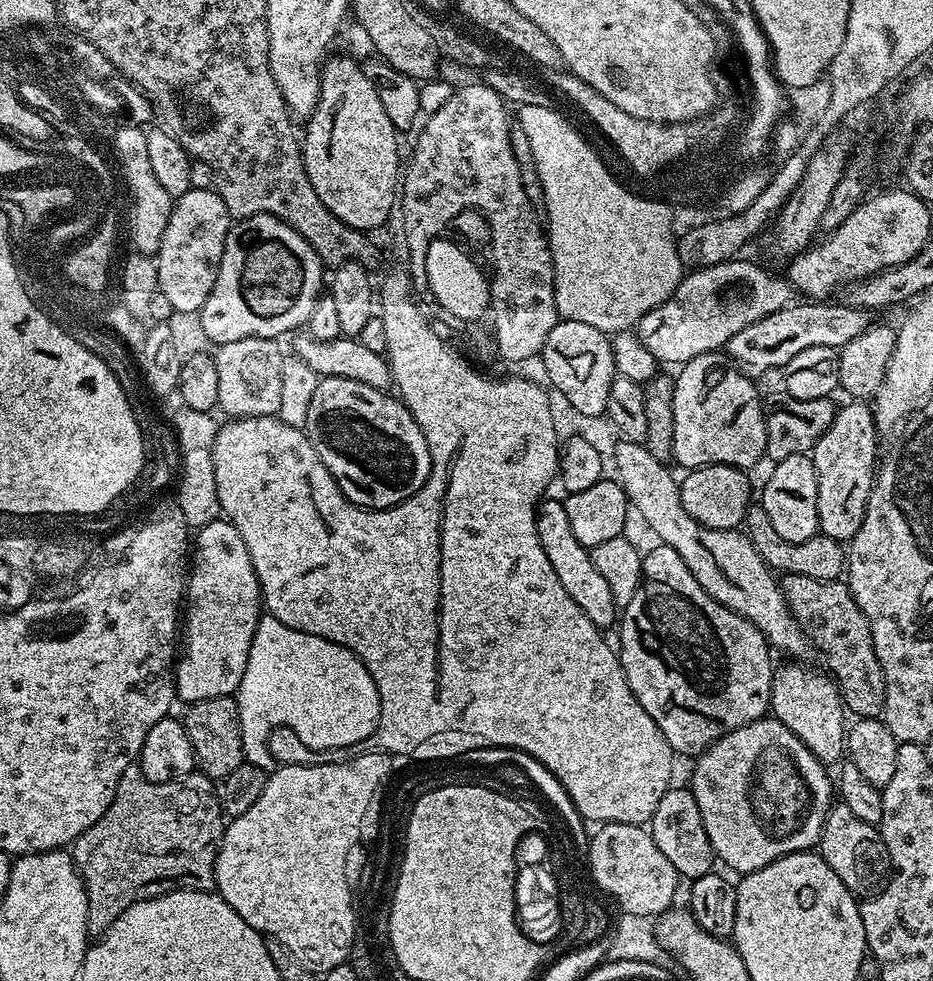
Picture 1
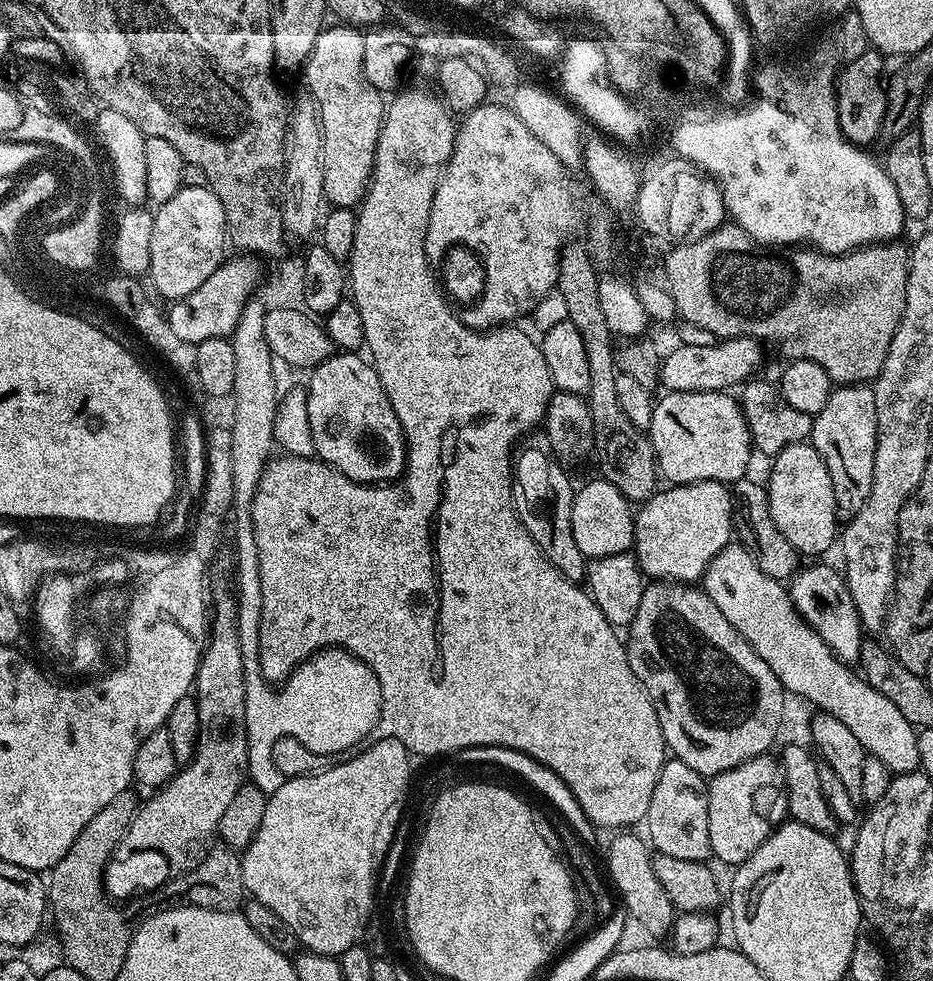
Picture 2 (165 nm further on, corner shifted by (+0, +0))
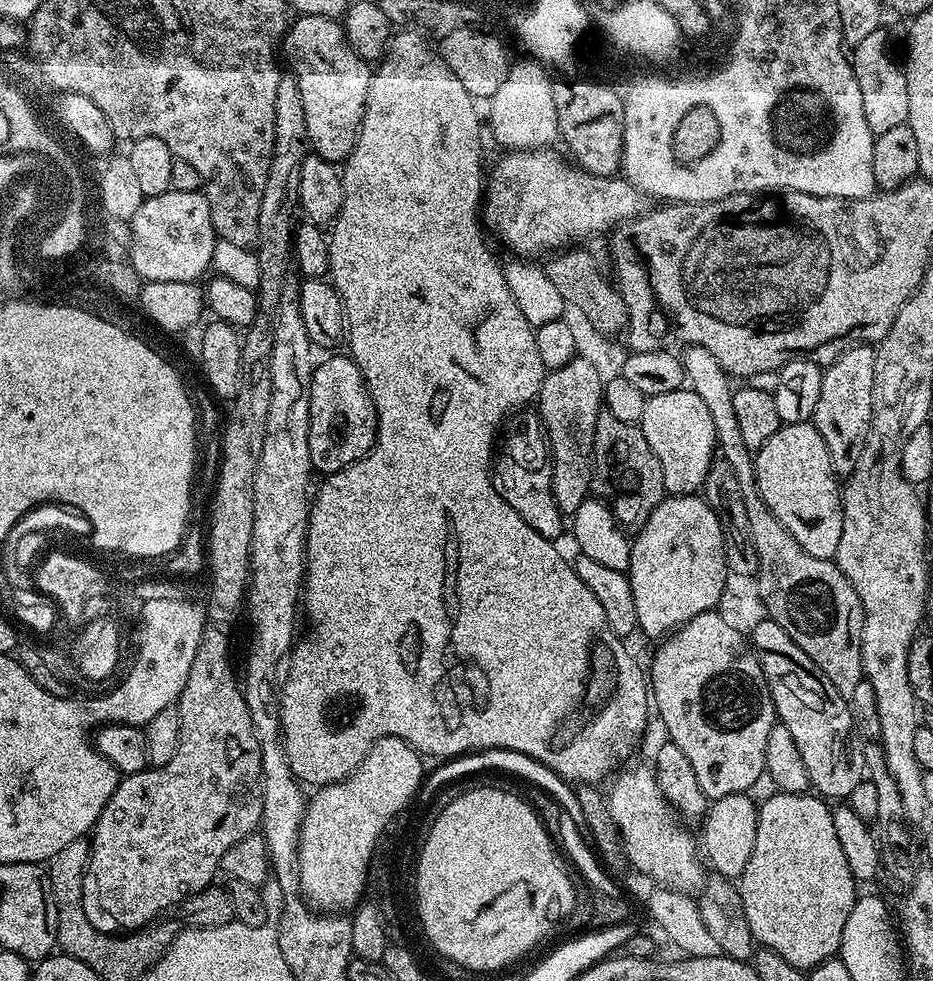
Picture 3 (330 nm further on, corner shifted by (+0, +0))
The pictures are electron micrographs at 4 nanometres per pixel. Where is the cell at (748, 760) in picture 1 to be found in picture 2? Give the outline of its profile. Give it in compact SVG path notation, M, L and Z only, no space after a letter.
M763 754L750 758L722 774L711 777L708 780L708 809L710 810L710 846L712 856L720 859L724 864L738 866L766 838L771 836L772 831L785 823L788 816L788 791L784 788L784 776L780 773L779 763L775 759L771 760L771 755Z

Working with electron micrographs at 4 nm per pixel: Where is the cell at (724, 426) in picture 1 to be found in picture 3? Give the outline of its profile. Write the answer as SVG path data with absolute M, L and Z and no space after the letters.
M684 386L673 392L647 397L638 427L662 466L665 493L670 496L690 496L699 493L703 489L706 474L718 452L714 421L702 398Z

